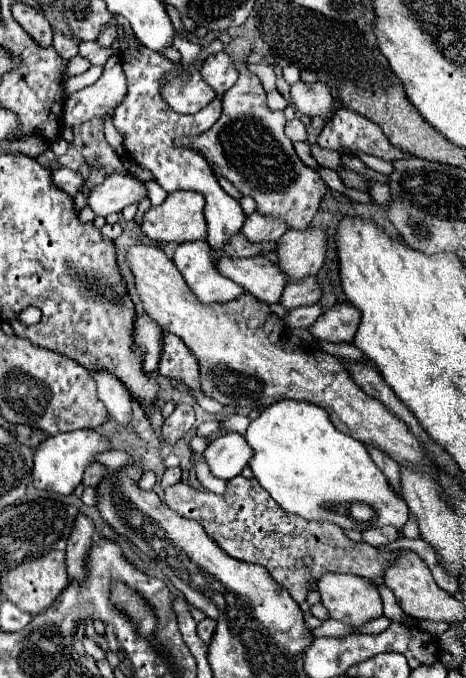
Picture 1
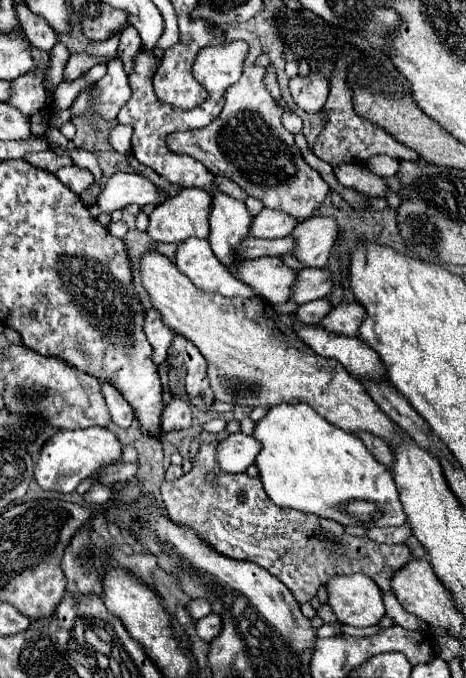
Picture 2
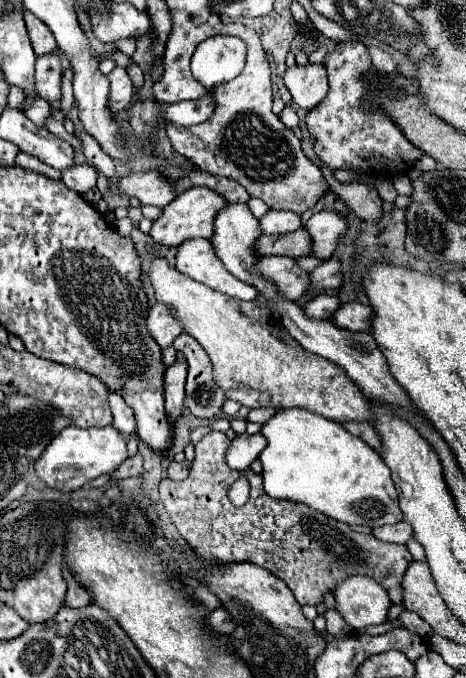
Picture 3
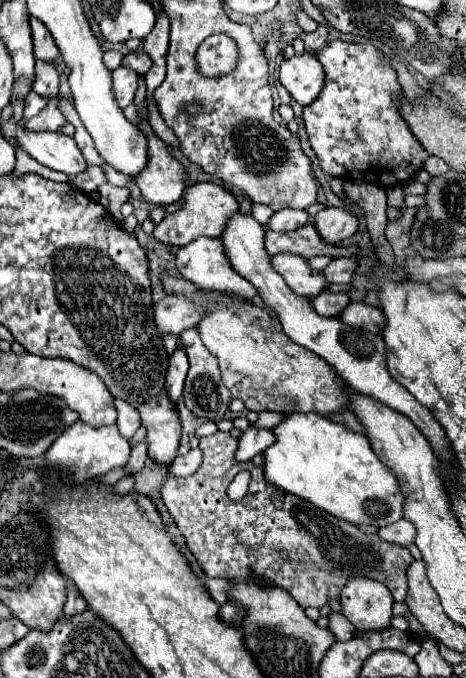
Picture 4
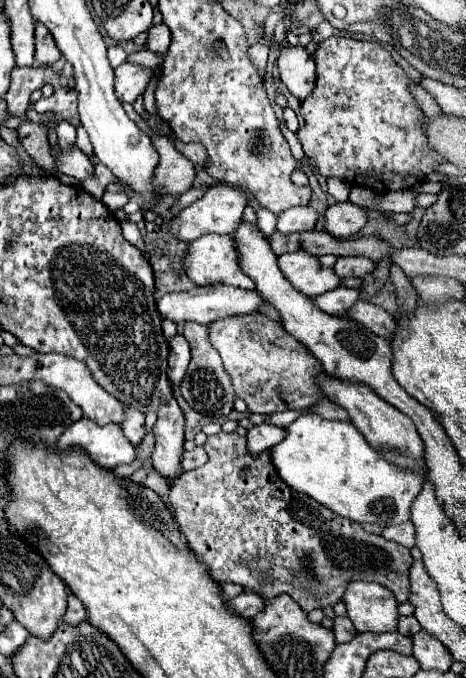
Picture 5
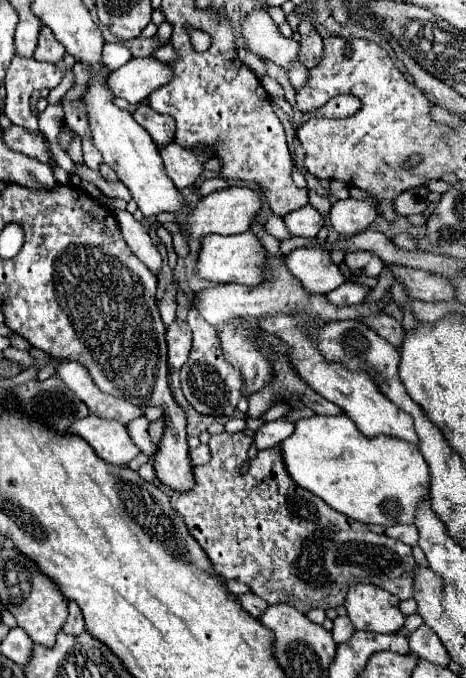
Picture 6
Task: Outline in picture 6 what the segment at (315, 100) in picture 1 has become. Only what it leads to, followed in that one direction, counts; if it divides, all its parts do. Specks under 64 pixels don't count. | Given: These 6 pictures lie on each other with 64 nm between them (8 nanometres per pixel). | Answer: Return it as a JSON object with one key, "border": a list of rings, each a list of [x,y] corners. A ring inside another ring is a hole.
{"border":[[[254,8],[254,10],[250,10],[250,12],[246,14],[246,18],[242,20],[240,28],[242,28],[242,36],[244,36],[244,46],[246,46],[246,50],[262,56],[264,60],[270,60],[270,62],[286,68],[286,72],[288,72],[288,76],[290,76],[290,82],[292,82],[292,86],[294,86],[296,90],[308,80],[308,68],[302,66],[302,64],[296,60],[296,56],[298,56],[298,42],[296,42],[294,38],[284,38],[284,36],[280,34],[278,26],[274,24],[274,20],[270,18],[270,14],[268,14],[266,8]]]}

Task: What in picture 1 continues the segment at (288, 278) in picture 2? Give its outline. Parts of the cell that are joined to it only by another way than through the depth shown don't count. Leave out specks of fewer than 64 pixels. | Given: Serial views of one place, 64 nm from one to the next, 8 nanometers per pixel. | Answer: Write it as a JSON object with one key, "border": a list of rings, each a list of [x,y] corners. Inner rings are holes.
{"border":[[[264,256],[220,258],[216,264],[222,274],[228,274],[246,292],[250,292],[252,296],[266,304],[280,302],[282,290],[288,284],[288,276],[284,276],[278,264],[270,262]]]}

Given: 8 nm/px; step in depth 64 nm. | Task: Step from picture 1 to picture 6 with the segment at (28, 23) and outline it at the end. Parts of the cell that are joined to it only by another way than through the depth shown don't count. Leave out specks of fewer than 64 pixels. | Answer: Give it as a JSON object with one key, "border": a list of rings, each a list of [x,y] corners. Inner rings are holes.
{"border":[[[42,28],[42,34],[38,38],[38,46],[36,46],[36,52],[34,52],[34,58],[40,60],[40,62],[52,62],[52,64],[58,64],[62,58],[64,58],[66,50],[64,46],[56,40],[56,36],[52,34],[50,28]]]}

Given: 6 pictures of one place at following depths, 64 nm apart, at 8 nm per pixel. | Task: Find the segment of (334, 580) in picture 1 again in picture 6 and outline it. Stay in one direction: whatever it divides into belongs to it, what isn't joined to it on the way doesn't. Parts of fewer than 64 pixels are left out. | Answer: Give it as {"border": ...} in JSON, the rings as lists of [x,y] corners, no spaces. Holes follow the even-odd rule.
{"border":[[[358,584],[348,590],[346,610],[356,630],[372,630],[382,634],[400,632],[406,616],[398,608],[394,594],[372,584]]]}

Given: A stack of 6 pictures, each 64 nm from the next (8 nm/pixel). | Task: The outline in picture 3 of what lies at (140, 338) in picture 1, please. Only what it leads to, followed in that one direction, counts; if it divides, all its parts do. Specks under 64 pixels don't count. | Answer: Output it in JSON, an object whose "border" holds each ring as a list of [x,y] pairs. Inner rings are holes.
{"border":[[[154,304],[148,314],[148,332],[152,332],[152,338],[162,346],[170,346],[176,336],[184,332],[184,326],[180,320],[170,312],[166,304]]]}

